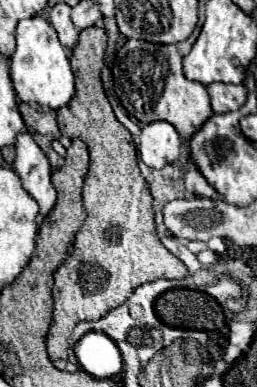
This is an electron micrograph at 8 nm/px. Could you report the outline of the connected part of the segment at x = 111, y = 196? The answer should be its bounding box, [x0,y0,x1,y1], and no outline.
[48,26,186,370]

